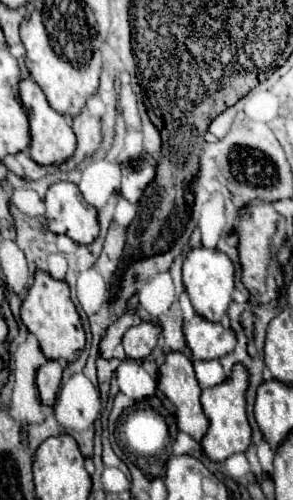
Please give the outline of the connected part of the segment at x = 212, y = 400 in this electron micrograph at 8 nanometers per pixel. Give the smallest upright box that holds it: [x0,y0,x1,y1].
[202,363,250,461]

